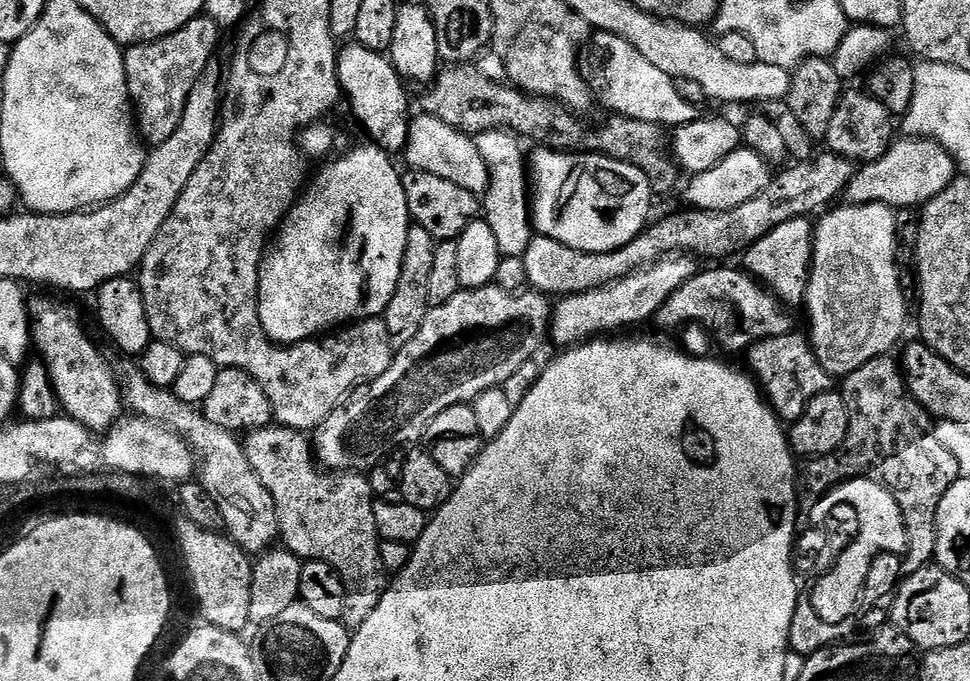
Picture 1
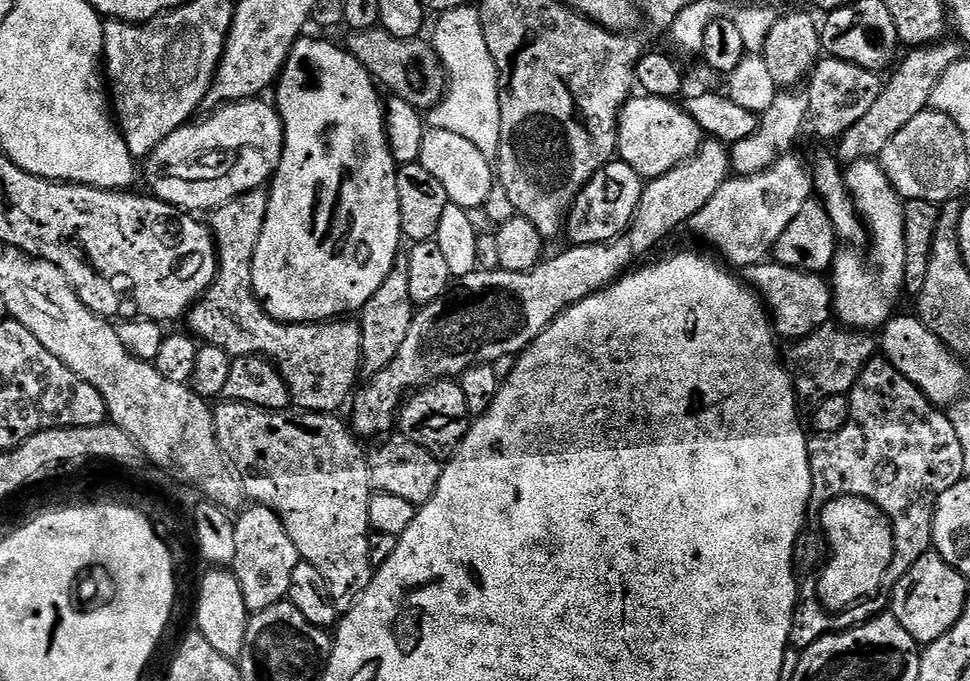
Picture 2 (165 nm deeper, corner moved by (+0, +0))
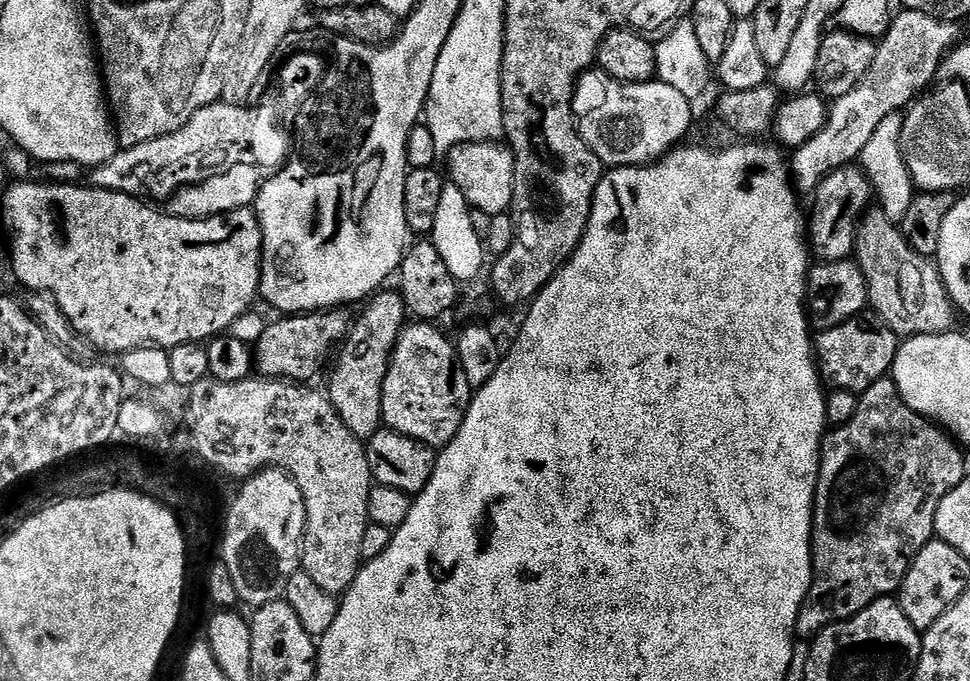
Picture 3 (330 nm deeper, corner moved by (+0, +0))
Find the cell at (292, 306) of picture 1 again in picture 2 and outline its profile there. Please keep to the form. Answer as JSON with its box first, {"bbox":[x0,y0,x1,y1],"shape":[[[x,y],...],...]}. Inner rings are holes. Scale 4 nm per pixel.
{"bbox":[254,38,402,324],"shape":[[[300,38],[292,48],[278,83],[275,85],[276,100],[274,107],[280,113],[284,127],[284,153],[276,175],[270,181],[268,209],[262,226],[262,238],[258,238],[258,250],[254,250],[254,290],[260,299],[260,305],[282,324],[319,324],[349,314],[359,313],[361,308],[378,294],[378,286],[386,282],[390,270],[396,265],[397,256],[401,255],[402,233],[400,231],[400,207],[398,206],[398,165],[388,145],[388,132],[384,129],[385,101],[380,101],[381,89],[373,76],[354,58],[347,47],[331,44],[328,40],[306,40]]]}

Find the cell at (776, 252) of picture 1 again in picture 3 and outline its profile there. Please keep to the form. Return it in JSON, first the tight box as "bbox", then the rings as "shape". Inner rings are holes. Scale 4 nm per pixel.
{"bbox":[806,163,873,261],"shape":[[[855,163],[834,170],[819,184],[814,193],[816,201],[806,220],[806,239],[811,255],[817,261],[847,260],[856,250],[856,232],[860,219],[870,207],[873,199],[872,184],[864,169]]]}

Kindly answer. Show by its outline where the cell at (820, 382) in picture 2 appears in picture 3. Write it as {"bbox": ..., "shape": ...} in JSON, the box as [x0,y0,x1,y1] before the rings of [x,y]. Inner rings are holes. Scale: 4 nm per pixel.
{"bbox":[814,314,902,394],"shape":[[[861,314],[855,316],[852,320],[842,322],[838,326],[826,328],[815,333],[814,355],[816,366],[820,370],[821,381],[829,389],[859,394],[865,392],[874,382],[885,379],[891,373],[896,352],[900,349],[902,343],[901,337],[896,335],[894,329],[885,320],[879,318],[867,320],[866,317],[867,315]]]}

